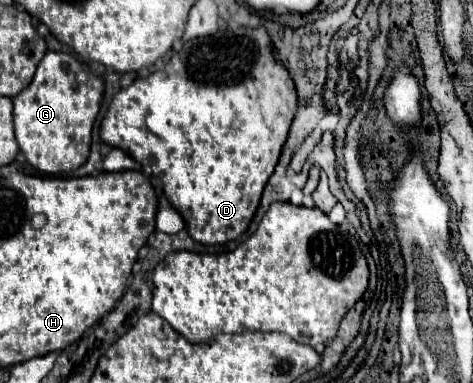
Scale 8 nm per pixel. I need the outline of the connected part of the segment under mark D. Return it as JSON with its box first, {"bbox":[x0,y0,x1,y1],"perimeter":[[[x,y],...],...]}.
{"bbox":[100,26,296,244],"perimeter":[[[238,26],[184,42],[184,48],[170,58],[164,70],[136,78],[128,88],[122,88],[100,124],[100,138],[126,150],[138,164],[152,168],[152,174],[164,184],[166,198],[184,216],[186,230],[196,242],[226,244],[248,230],[262,190],[278,164],[296,108],[294,80],[276,60],[266,28]]]}

